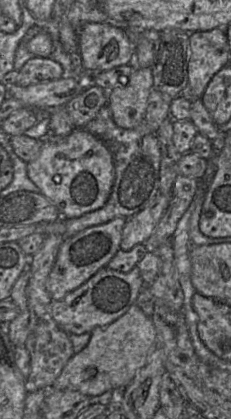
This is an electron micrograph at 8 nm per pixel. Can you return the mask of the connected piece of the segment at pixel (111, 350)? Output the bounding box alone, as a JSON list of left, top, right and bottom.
[52,303,157,397]

